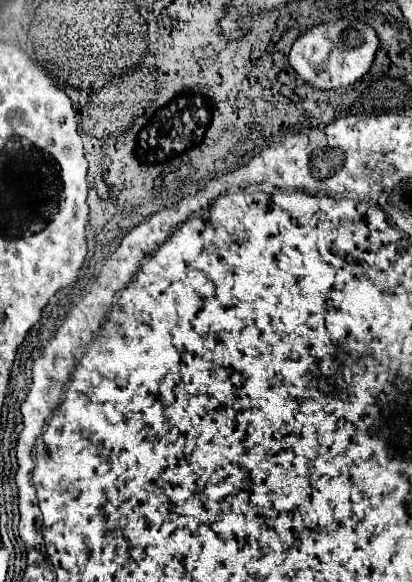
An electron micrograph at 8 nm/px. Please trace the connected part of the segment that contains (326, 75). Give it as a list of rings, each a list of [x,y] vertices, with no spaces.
[[[339,19],[339,21],[333,21],[333,23],[319,23],[315,27],[307,29],[293,43],[291,53],[289,53],[289,63],[297,71],[297,75],[301,79],[305,79],[307,83],[311,83],[319,89],[339,89],[339,87],[347,87],[347,85],[360,80],[369,71],[369,67],[375,59],[375,51],[377,51],[377,33],[375,33],[375,29],[367,27],[365,23],[347,23],[345,19]]]

